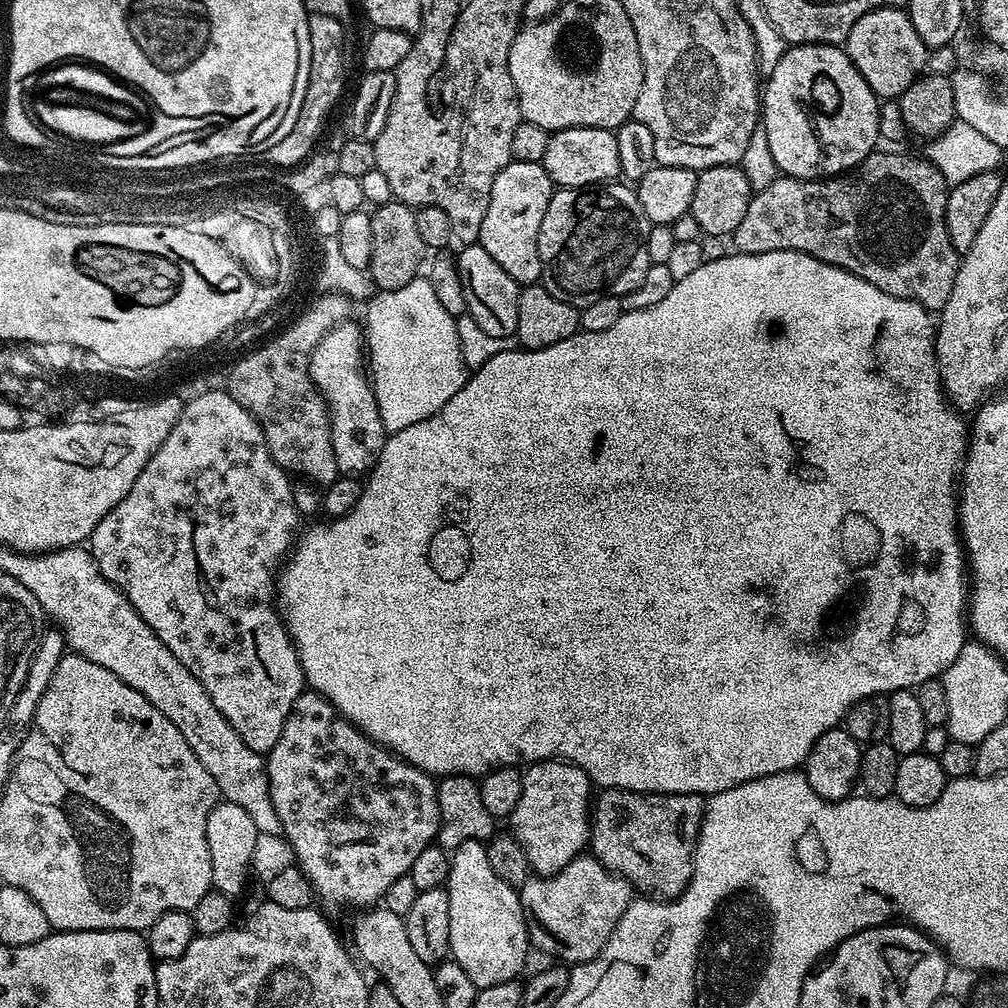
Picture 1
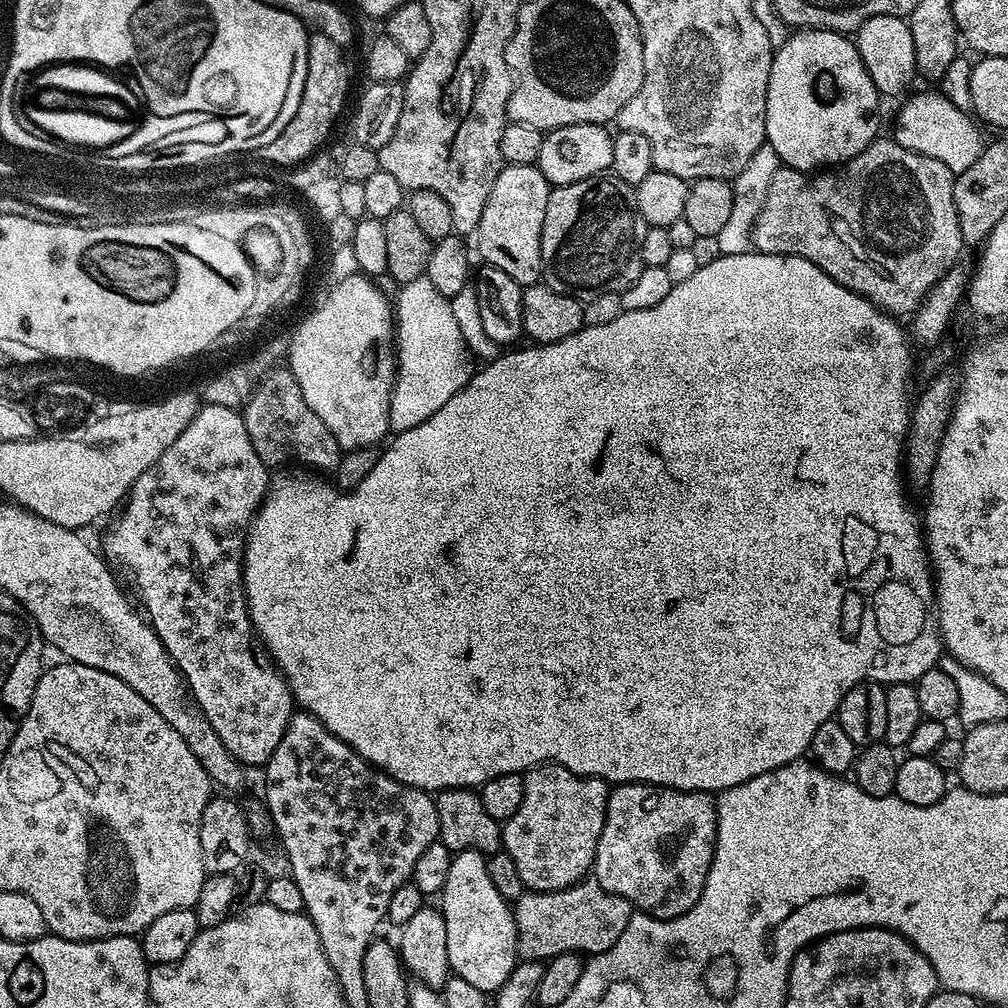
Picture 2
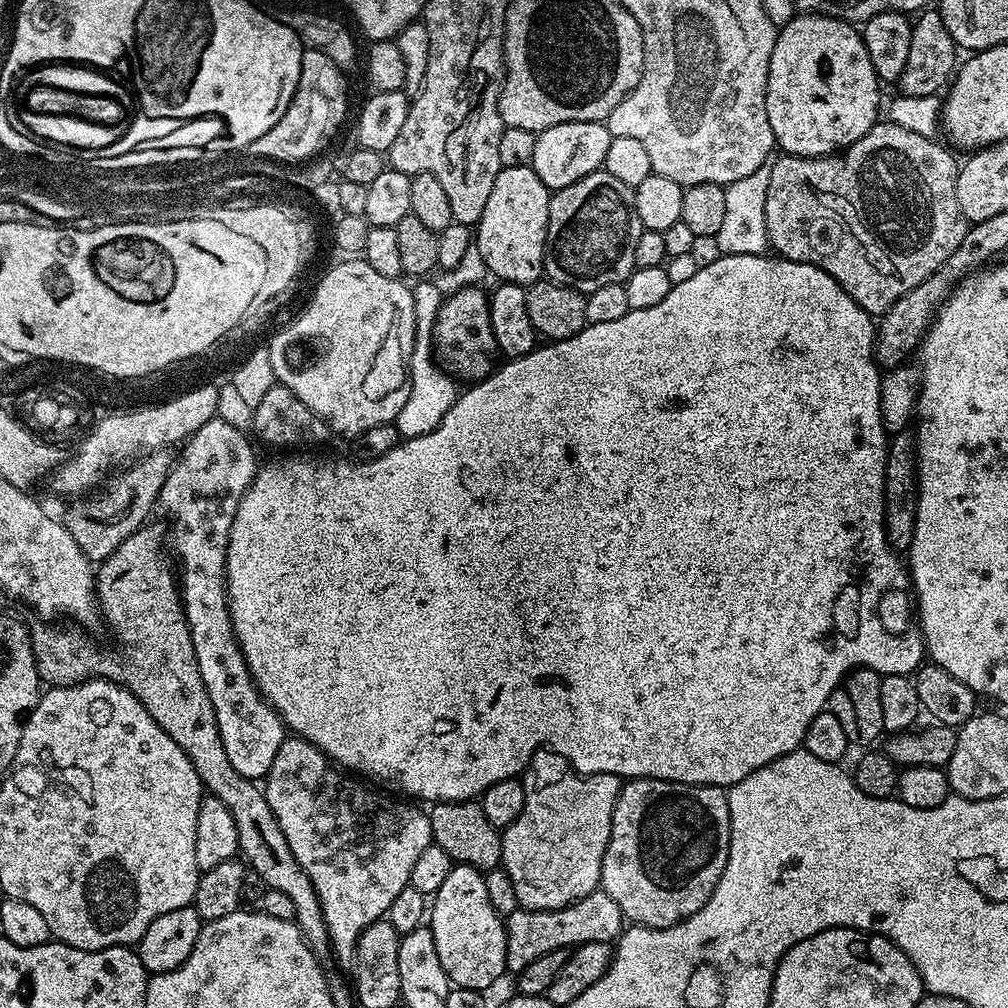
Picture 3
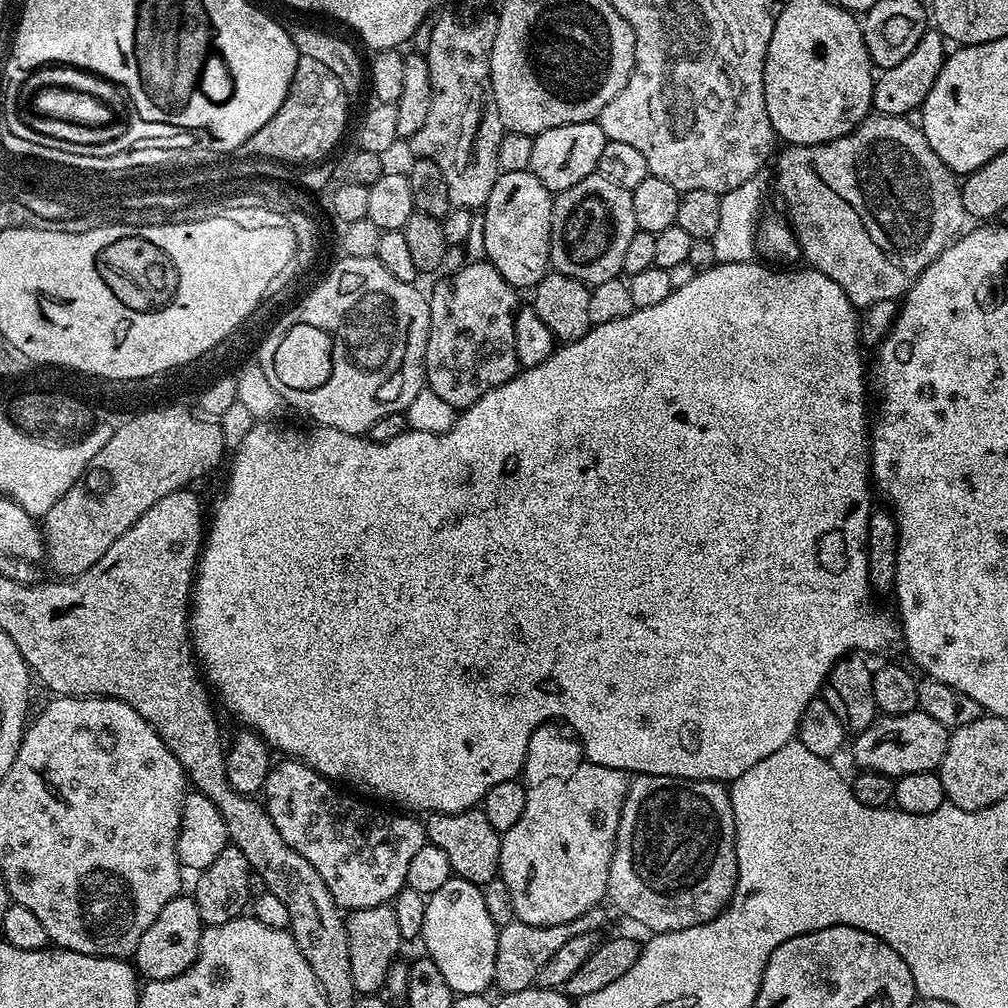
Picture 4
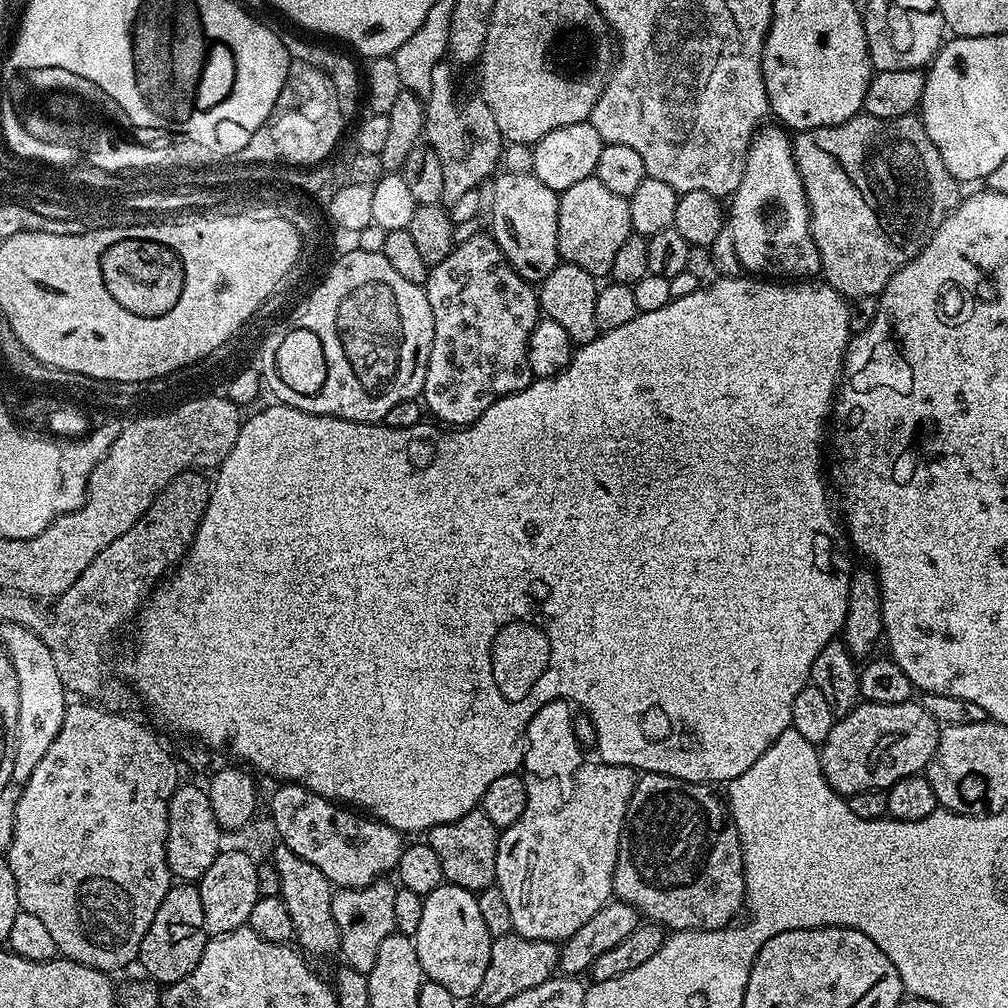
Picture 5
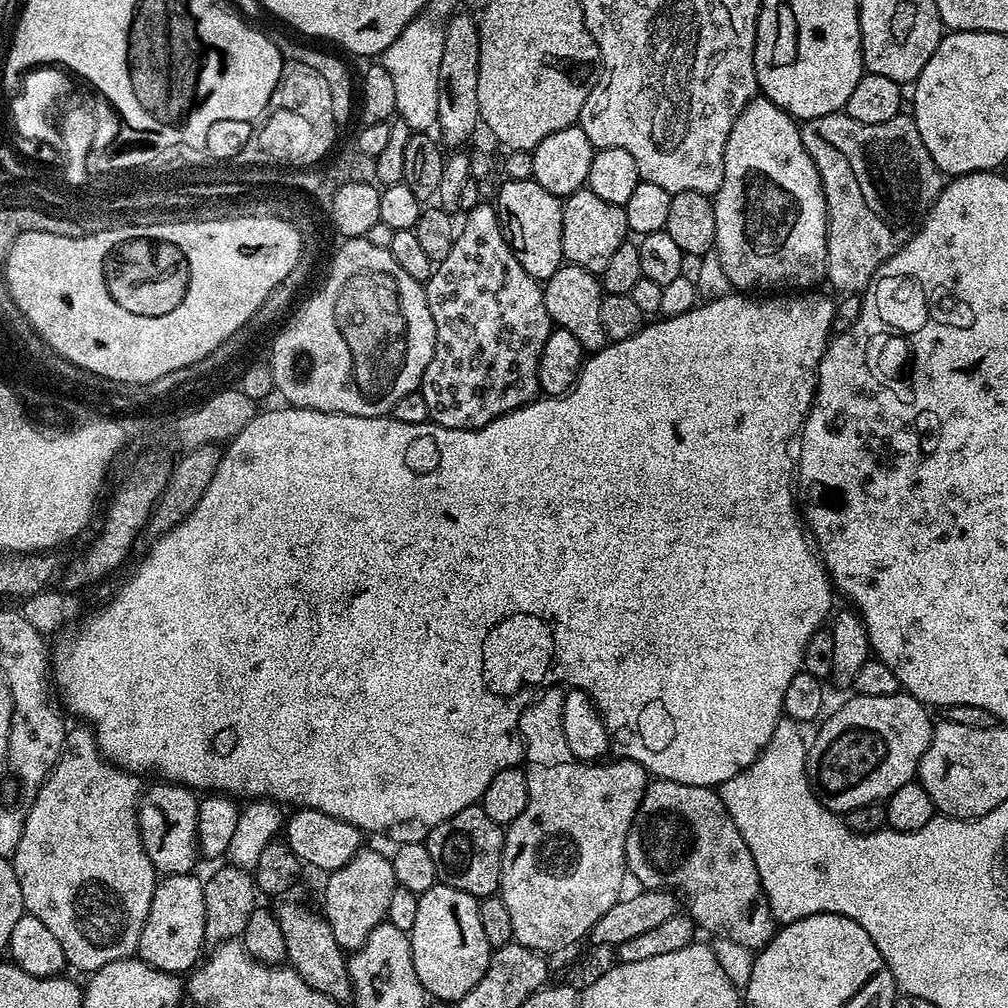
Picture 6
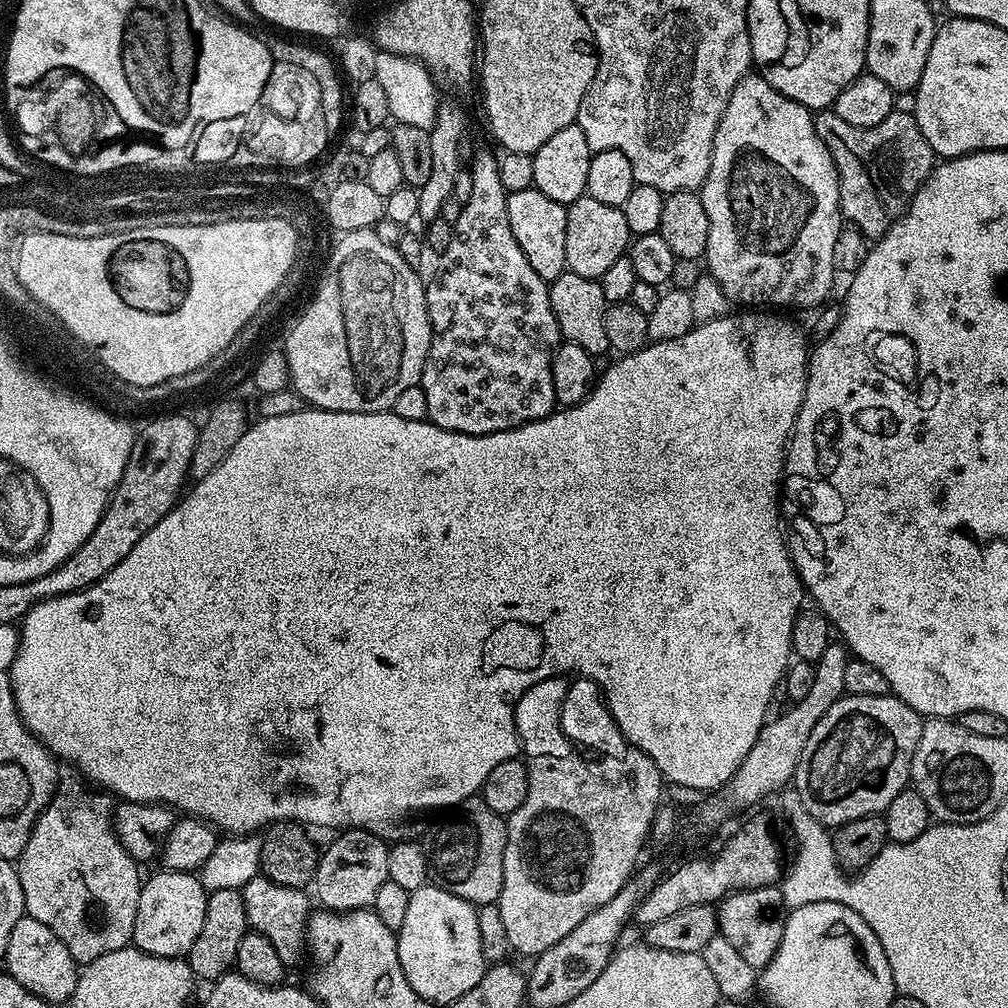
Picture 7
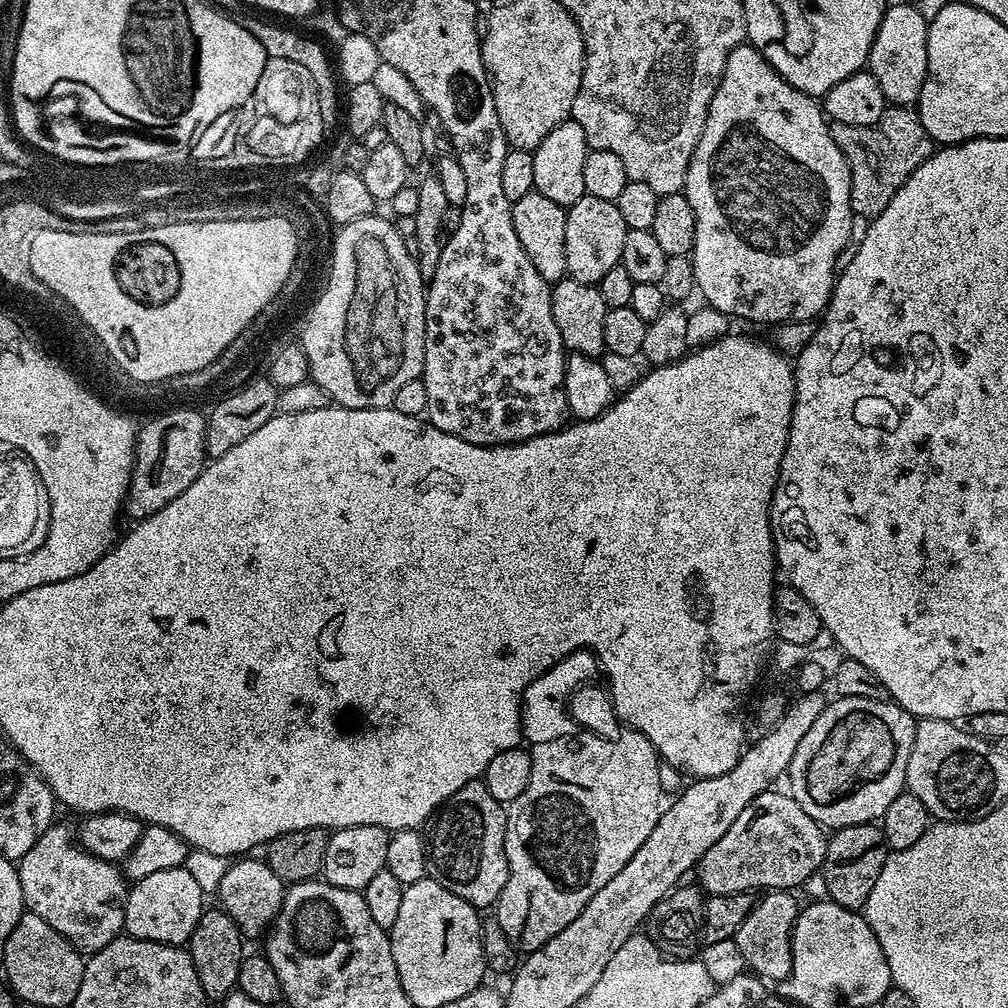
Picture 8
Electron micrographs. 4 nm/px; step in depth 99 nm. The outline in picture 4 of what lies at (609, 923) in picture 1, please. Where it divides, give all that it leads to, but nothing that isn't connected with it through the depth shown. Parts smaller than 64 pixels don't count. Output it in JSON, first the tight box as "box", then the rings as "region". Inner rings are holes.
{"box":[494,907,604,993],"region":[[[599,907],[591,908],[574,922],[559,924],[558,926],[530,926],[526,922],[515,919],[510,921],[505,928],[496,933],[496,957],[494,958],[494,984],[501,993],[526,990],[533,987],[542,974],[542,966],[550,962],[550,957],[558,951],[565,942],[570,942],[583,932],[592,932],[604,924],[604,916]]]}

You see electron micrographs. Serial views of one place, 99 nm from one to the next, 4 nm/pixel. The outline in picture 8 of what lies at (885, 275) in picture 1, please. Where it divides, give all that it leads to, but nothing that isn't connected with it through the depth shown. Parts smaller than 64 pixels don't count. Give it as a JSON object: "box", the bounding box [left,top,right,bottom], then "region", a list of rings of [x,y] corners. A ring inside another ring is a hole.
{"box":[831,106,934,218],"region":[[[908,106],[885,107],[882,118],[870,126],[831,125],[834,142],[842,150],[850,170],[850,202],[857,217],[871,218],[886,210],[886,202],[922,166],[922,162],[934,151],[934,141],[922,126],[919,111]]]}

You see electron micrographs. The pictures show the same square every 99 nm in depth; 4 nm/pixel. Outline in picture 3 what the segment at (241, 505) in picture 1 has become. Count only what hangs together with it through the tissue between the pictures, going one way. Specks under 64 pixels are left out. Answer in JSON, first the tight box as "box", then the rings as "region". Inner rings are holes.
{"box":[158,418,286,781],"region":[[[219,418],[206,422],[202,430],[183,441],[179,449],[180,457],[169,467],[168,476],[162,482],[158,497],[158,508],[168,515],[172,523],[170,532],[170,548],[180,555],[181,568],[178,568],[178,584],[180,598],[184,602],[184,613],[188,619],[190,638],[194,642],[194,654],[198,662],[198,670],[202,674],[202,682],[206,686],[206,694],[210,694],[210,706],[214,706],[214,718],[218,718],[218,730],[222,734],[222,746],[226,746],[226,754],[230,757],[230,766],[238,770],[238,774],[247,780],[263,781],[268,775],[270,765],[278,754],[278,746],[286,738],[284,721],[272,709],[272,705],[264,699],[264,695],[253,680],[246,658],[242,654],[240,644],[232,629],[232,619],[228,613],[228,589],[224,567],[228,557],[228,539],[234,518],[238,514],[238,506],[244,497],[244,491],[256,477],[258,459],[252,449],[253,441],[243,431],[227,425]]]}

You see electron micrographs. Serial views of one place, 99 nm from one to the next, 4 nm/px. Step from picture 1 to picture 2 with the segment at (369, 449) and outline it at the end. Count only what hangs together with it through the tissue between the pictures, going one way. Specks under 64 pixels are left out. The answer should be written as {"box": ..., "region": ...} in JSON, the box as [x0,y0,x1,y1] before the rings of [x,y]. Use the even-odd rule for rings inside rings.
{"box":[292,274,394,450],"region":[[[355,274],[337,284],[335,295],[324,308],[300,328],[292,345],[293,374],[302,388],[306,406],[326,422],[342,450],[370,448],[389,435],[388,415],[394,383],[394,308],[378,284],[370,288],[369,277]]]}

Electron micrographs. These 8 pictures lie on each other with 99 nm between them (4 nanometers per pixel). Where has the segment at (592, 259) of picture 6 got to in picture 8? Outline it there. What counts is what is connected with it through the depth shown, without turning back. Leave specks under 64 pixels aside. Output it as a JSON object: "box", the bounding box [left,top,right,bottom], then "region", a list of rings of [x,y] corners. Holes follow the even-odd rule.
{"box":[566,194,628,285],"region":[[[585,194],[566,209],[566,266],[568,276],[583,284],[599,285],[600,279],[614,270],[622,258],[622,242],[626,242],[628,227],[615,200],[594,198]]]}

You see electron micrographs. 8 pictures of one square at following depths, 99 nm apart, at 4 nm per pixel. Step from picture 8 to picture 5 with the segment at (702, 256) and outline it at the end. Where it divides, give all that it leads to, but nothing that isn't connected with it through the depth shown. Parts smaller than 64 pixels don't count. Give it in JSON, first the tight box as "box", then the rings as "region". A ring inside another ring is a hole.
{"box":[726,126,820,282],"region":[[[764,126],[752,137],[742,178],[730,197],[726,231],[732,236],[741,269],[756,278],[800,282],[820,272],[818,250],[808,225],[808,203],[792,157],[792,141],[783,127]]]}

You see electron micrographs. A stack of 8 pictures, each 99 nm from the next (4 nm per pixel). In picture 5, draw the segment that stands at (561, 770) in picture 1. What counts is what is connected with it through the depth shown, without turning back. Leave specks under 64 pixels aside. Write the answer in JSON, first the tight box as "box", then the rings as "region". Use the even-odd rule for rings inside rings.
{"box":[495,762,638,942],"region":[[[600,762],[600,772],[596,772],[594,774],[594,786],[590,786],[590,784],[584,784],[584,786],[588,786],[586,790],[584,790],[584,800],[580,800],[578,802],[578,808],[568,808],[568,812],[564,812],[562,816],[540,816],[538,812],[527,812],[527,810],[522,810],[522,818],[518,818],[518,822],[514,822],[509,828],[503,829],[500,832],[500,841],[498,842],[498,854],[496,855],[496,882],[495,887],[500,888],[502,890],[502,895],[505,896],[507,904],[510,905],[510,918],[512,919],[512,931],[517,936],[521,936],[522,938],[530,938],[531,940],[537,938],[547,938],[553,942],[563,942],[570,938],[570,934],[574,934],[574,930],[578,930],[582,925],[586,923],[587,920],[593,915],[598,914],[598,910],[602,910],[602,906],[607,904],[609,900],[613,899],[614,893],[612,891],[612,879],[614,878],[614,866],[616,865],[616,859],[618,858],[618,846],[620,845],[620,835],[622,834],[622,830],[624,829],[624,819],[626,818],[626,810],[630,806],[630,798],[634,794],[634,786],[636,785],[636,781],[638,779],[638,772],[635,768],[627,768],[626,766],[618,766],[617,764],[606,764]]]}

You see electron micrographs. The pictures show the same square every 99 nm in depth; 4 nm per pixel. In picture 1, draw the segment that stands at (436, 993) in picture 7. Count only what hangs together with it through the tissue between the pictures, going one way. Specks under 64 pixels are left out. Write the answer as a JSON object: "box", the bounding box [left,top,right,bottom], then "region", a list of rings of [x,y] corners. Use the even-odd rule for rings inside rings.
{"box":[446,840,528,989],"region":[[[471,840],[458,846],[450,856],[452,865],[446,891],[450,898],[450,956],[466,970],[470,982],[474,982],[477,989],[486,986],[498,986],[507,980],[517,979],[528,960],[528,922],[523,906],[520,905],[520,894],[511,888],[494,870],[490,870],[490,858],[486,858],[486,847],[479,840]]]}

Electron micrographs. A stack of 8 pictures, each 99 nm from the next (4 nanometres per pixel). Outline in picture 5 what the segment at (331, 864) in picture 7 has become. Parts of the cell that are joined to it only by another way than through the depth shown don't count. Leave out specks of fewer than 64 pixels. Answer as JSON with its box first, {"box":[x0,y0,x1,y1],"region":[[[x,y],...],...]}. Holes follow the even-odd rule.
{"box":[332,878,397,974],"region":[[[388,878],[375,880],[361,888],[342,888],[332,893],[332,909],[334,922],[338,922],[340,935],[339,955],[344,956],[343,963],[356,972],[367,974],[374,970],[374,962],[378,962],[378,950],[382,950],[382,942],[396,932],[394,922],[394,894],[397,885]]]}

